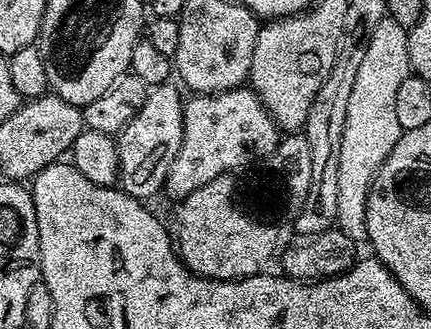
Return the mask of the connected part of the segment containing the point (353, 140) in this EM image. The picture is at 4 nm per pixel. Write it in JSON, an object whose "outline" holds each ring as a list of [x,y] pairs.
{"outline":[[[384,17],[380,24],[376,24],[372,40],[368,40],[368,53],[360,63],[360,73],[356,76],[352,96],[348,99],[348,120],[344,120],[344,132],[340,140],[340,164],[336,172],[336,226],[355,244],[366,242],[366,196],[370,193],[370,183],[404,133],[400,128],[400,120],[396,120],[396,92],[411,74],[408,31],[400,28],[396,20]]]}

